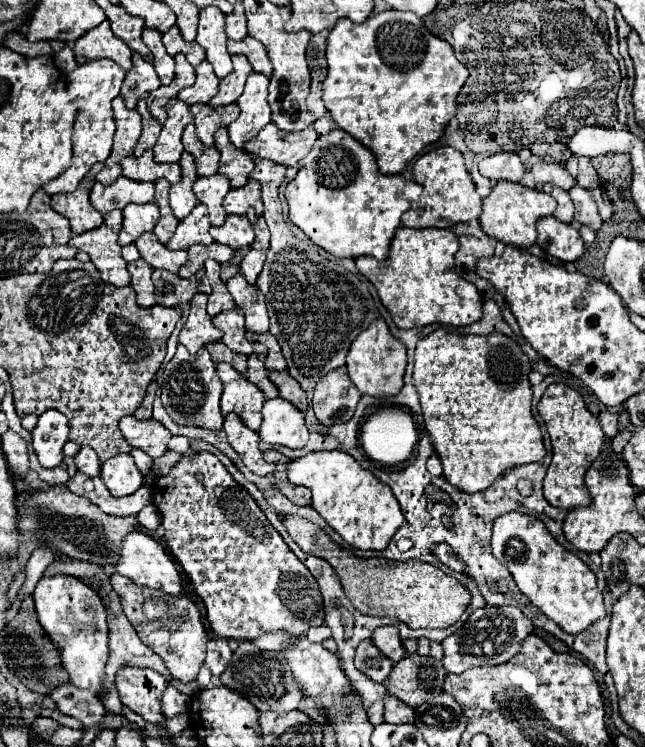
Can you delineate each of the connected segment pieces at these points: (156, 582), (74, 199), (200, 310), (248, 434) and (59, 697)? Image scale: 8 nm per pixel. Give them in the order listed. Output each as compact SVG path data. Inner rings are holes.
M134 530L128 536L124 536L122 546L120 546L120 558L118 564L114 564L114 572L128 576L134 584L144 584L150 588L158 588L170 596L178 596L182 592L182 584L180 584L180 572L178 566L174 564L174 560L170 558L170 554L148 534Z
M96 162L88 170L88 174L84 176L84 180L78 184L78 188L74 192L70 192L70 194L54 194L52 196L52 208L70 220L70 226L72 226L74 234L94 230L104 222L102 214L92 208L90 198L88 198L92 186L96 182L94 176L100 170L102 170L102 164Z
M196 294L190 302L190 314L188 320L178 336L180 344L188 348L188 352L196 354L200 348L204 348L210 342L222 340L222 332L212 324L208 312L206 312L206 294Z
M228 414L224 420L224 432L228 436L230 446L240 454L242 462L246 464L246 468L254 474L266 476L274 472L274 464L264 462L262 452L258 448L258 432L250 430L236 414Z
M72 684L56 686L56 688L52 688L52 692L48 692L48 696L56 702L56 706L62 714L80 720L84 728L100 726L106 716L106 708L96 694L78 690Z

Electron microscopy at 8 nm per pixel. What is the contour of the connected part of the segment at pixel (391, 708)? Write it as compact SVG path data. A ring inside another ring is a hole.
M384 696L384 718L390 724L406 724L414 722L414 710L404 702L396 700L394 696Z

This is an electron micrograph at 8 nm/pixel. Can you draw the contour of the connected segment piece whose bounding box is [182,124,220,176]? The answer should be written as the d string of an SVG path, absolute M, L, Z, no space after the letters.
M188 124L184 128L184 134L182 134L182 144L184 144L184 150L190 152L194 156L194 162L196 162L196 170L198 170L198 176L212 176L218 172L218 150L212 146L212 148L206 148L198 136L196 136L196 130L194 130L194 124Z

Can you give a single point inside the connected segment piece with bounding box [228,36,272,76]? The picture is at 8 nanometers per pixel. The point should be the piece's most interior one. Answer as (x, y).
(253, 50)

